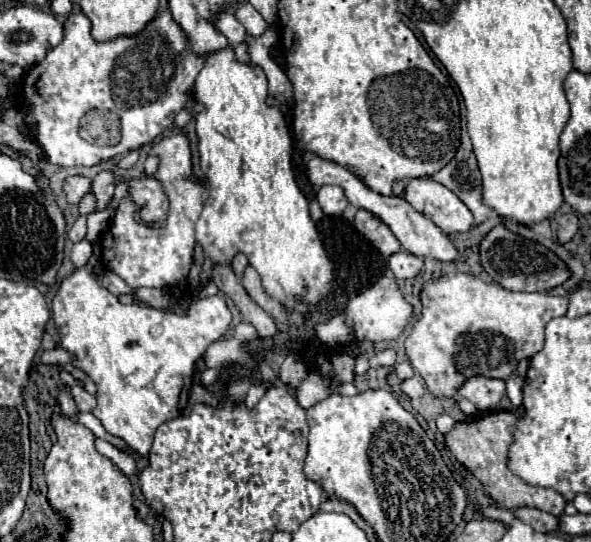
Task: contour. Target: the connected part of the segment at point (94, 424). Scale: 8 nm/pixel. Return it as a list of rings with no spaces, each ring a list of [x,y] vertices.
[[[78,413],[76,423],[80,423],[80,425],[84,425],[84,427],[88,427],[96,437],[106,439],[106,441],[108,441],[108,443],[112,443],[112,445],[116,445],[116,447],[120,447],[120,449],[128,449],[128,447],[126,447],[126,443],[122,443],[118,437],[110,435],[110,433],[102,427],[102,423],[100,423],[92,413]]]

